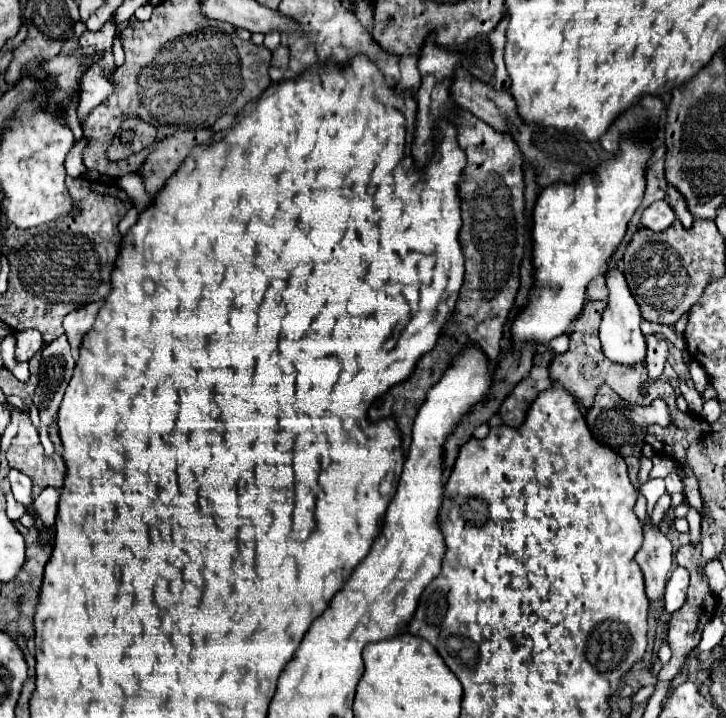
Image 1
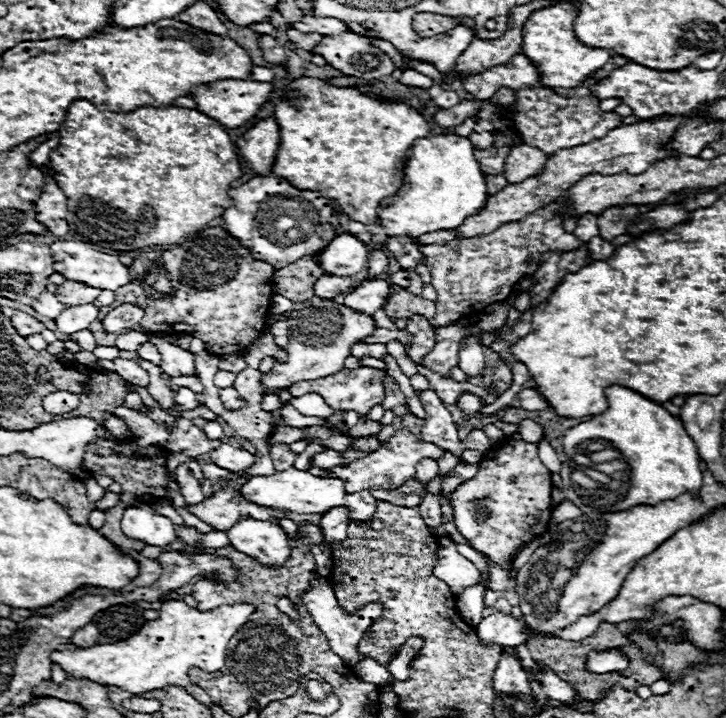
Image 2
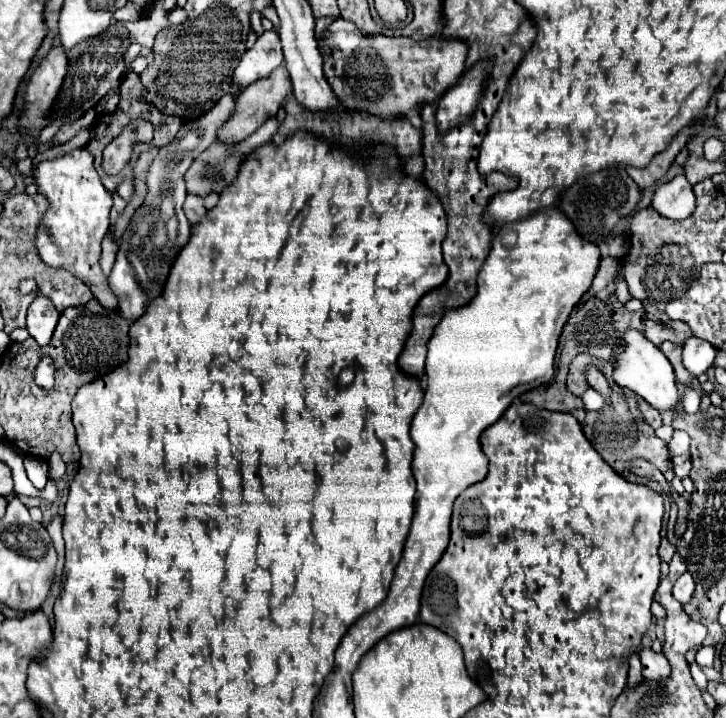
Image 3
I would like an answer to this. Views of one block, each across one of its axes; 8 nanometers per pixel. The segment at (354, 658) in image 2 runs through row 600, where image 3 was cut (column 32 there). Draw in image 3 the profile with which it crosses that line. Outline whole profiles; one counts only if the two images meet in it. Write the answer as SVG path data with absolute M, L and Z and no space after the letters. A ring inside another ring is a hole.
M36 296L36 300L30 304L28 308L28 326L26 330L30 332L30 336L40 344L46 346L52 338L52 332L56 328L58 322L56 308L52 306L52 302L48 302L48 298L44 296Z

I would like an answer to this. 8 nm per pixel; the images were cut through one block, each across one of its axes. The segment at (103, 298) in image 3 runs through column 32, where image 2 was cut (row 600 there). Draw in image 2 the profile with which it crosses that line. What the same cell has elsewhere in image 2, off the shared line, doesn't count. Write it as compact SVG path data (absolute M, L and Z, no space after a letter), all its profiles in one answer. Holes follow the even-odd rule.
M168 600L160 606L158 620L148 620L140 632L116 642L98 644L90 648L76 648L66 652L54 652L52 662L60 664L70 676L84 676L102 686L118 686L132 694L144 694L148 690L160 690L164 686L188 686L188 670L202 668L206 672L218 672L224 666L228 640L246 624L248 616L256 608L246 602L202 612L190 608L182 600Z

